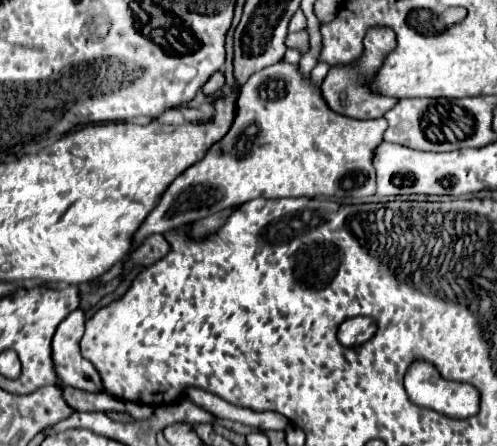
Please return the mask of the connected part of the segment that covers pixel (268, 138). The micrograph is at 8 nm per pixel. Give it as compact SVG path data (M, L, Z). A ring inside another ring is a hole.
M284 60L254 72L240 86L236 106L238 112L230 132L216 142L200 162L184 170L172 182L160 204L136 232L132 250L150 234L168 232L260 196L360 198L376 194L372 158L374 150L384 142L384 132L388 128L384 118L352 120L336 114L328 108L322 90L314 86L312 78L306 78L298 64L288 64Z

